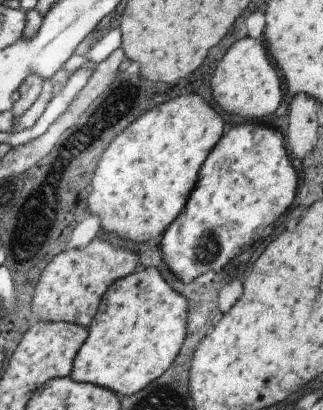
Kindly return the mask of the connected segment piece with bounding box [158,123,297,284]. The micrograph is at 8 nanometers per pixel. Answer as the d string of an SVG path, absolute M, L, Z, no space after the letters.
M271 124L233 126L199 168L191 198L158 244L160 257L177 280L187 284L204 272L219 272L245 246L259 240L261 230L271 226L293 202L297 174L285 154L281 134L265 126Z

